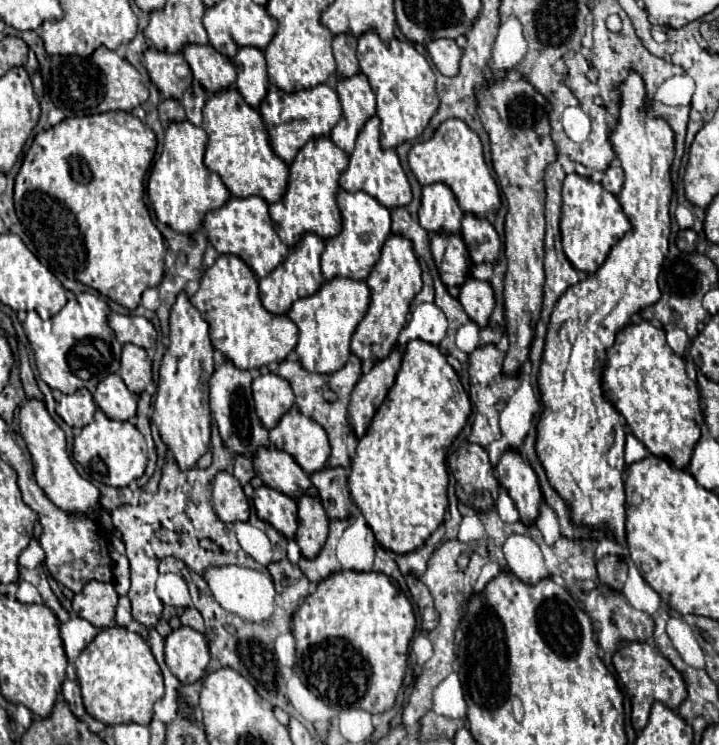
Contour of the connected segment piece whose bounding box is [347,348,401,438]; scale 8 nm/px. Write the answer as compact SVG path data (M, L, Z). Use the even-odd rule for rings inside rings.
M395 348L387 358L379 360L367 374L363 374L351 394L349 402L349 428L355 438L361 438L377 408L383 404L389 388L395 382L397 370L401 366L401 350Z

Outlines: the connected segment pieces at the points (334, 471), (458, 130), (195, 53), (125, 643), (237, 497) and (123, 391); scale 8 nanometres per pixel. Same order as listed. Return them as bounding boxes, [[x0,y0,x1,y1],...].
[[311,468,351,520],[409,118,501,218],[183,44,235,92],[75,626,163,726],[213,470,249,522],[93,374,137,420]]

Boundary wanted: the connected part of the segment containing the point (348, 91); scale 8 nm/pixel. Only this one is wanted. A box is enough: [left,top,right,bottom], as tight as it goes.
[331,74,375,154]

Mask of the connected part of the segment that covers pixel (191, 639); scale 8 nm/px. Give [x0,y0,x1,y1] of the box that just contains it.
[165,626,209,684]

